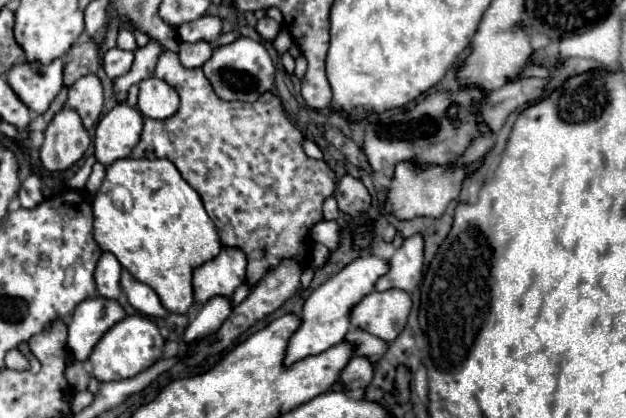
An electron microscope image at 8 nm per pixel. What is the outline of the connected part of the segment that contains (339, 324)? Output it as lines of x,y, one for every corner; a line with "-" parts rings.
361,256
357,260
353,260
351,264
347,264
339,274
331,276
325,284
321,284
303,304
301,310
301,326
293,332
293,336
289,338
287,344
287,352
285,352
285,366
291,366
307,356
315,356
325,352
327,348
331,348
333,344
343,342
347,330
349,330
349,314
351,308
373,290
373,284
377,282
379,276
383,276
387,272
389,264
377,256

